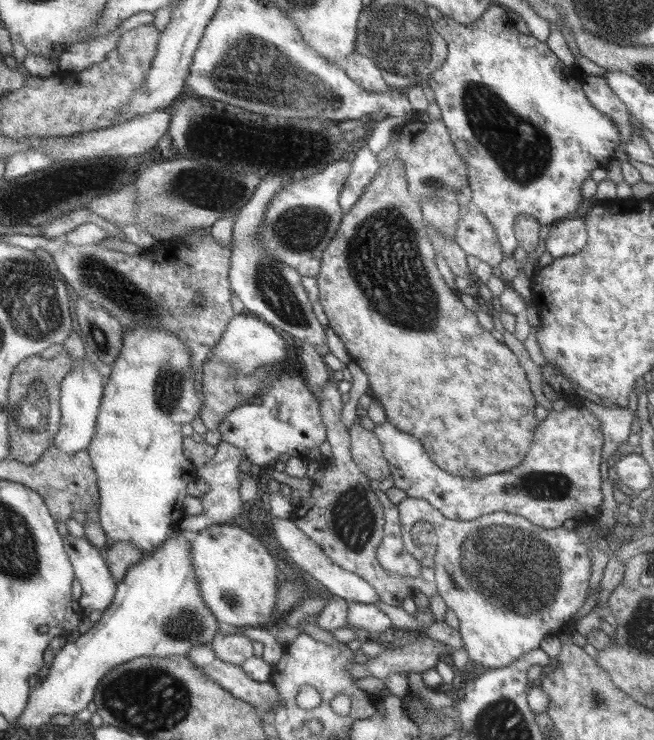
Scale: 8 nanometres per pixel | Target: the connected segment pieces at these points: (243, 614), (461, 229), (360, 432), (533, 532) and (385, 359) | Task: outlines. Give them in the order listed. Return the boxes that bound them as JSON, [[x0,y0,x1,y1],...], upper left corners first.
[[190,524,278,627],[454,209,502,267],[349,422,391,480],[397,497,592,669],[316,159,538,478]]

